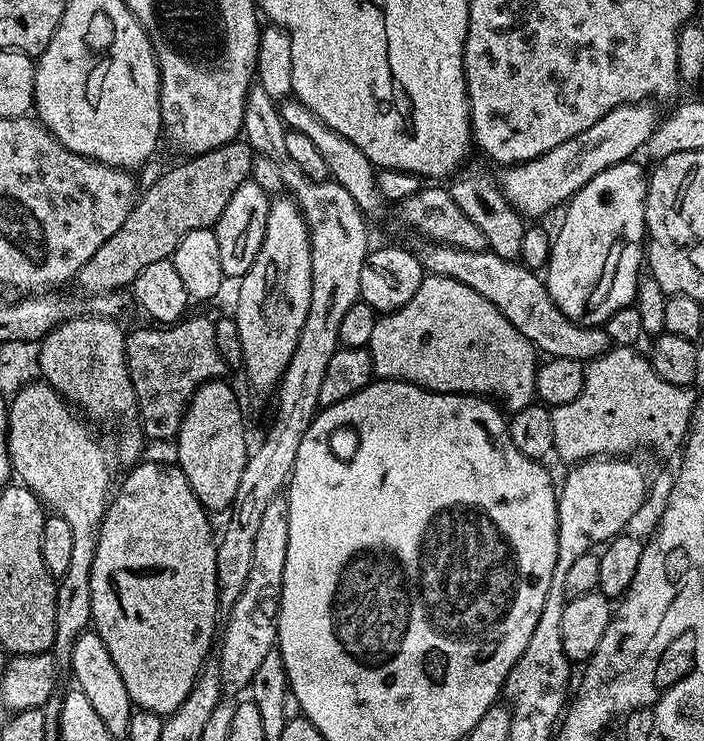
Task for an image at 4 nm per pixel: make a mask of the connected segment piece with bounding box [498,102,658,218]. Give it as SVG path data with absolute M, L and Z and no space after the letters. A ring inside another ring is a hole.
M652 102L638 104L623 104L610 114L598 118L590 130L582 130L582 134L574 134L562 142L562 146L554 146L546 154L528 160L525 164L514 164L503 169L504 177L500 176L498 183L504 197L525 217L544 216L556 207L567 205L576 192L595 175L601 174L616 163L631 161L635 152L645 147L650 134L656 128L658 115Z

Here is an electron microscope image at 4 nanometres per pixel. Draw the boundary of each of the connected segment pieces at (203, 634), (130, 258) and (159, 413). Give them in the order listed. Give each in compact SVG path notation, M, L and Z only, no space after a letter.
M140 462L131 469L132 472L124 480L124 485L120 488L120 493L111 497L110 503L104 509L104 521L100 523L100 537L98 546L94 554L94 566L90 574L90 594L92 595L92 624L94 630L106 642L106 650L110 650L110 658L114 658L114 666L118 666L118 674L122 674L122 682L126 682L126 694L130 694L133 705L136 708L145 708L151 712L156 712L165 718L172 715L182 702L186 702L186 694L194 686L200 669L204 667L209 659L208 651L213 651L214 637L218 632L218 622L216 626L216 612L218 605L216 602L216 585L214 583L214 565L216 563L216 540L212 528L208 525L209 513L200 504L199 498L195 496L191 489L190 482L187 481L186 474L177 467L175 463L170 464L144 464Z
M233 142L223 144L209 152L195 153L185 164L176 164L169 172L164 172L148 189L139 193L136 205L130 210L126 222L114 230L114 235L106 238L98 250L94 250L94 258L86 262L76 271L74 284L77 284L82 291L88 292L92 296L103 296L109 292L120 292L127 289L146 270L146 266L151 266L154 262L171 260L178 242L190 234L190 230L202 230L203 228L215 229L218 218L222 218L222 210L226 210L226 205L230 198L234 198L234 190L238 186L249 183L252 175L252 161L254 153L247 143Z
M191 316L167 326L136 328L125 335L138 423L149 441L171 441L196 391L208 381L225 375L226 365L222 354L218 354L218 342L214 342L213 321L204 316Z

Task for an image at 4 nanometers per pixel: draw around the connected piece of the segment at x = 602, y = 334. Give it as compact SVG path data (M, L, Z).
M431 242L421 245L421 248L415 249L415 253L427 275L454 278L462 282L462 286L470 286L474 294L482 294L482 298L489 300L508 319L510 326L522 334L522 338L530 341L537 353L548 358L557 356L594 362L613 347L612 339L604 327L581 324L567 317L555 305L545 281L533 269L525 268L515 260L498 258L498 254L487 250L475 252Z

